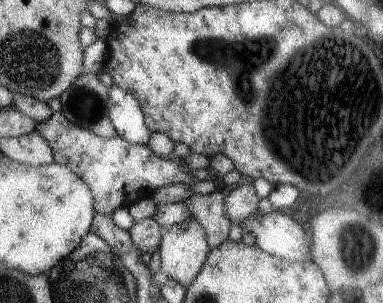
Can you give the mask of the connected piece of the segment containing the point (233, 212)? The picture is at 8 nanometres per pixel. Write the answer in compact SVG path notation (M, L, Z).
M251 182L237 184L233 190L225 192L224 214L231 223L239 224L256 211L259 198Z

